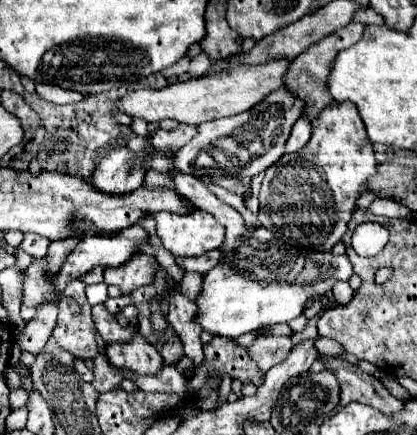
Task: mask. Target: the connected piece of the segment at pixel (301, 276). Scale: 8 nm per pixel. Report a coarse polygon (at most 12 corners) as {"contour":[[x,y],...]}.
{"contour":[[193,175],[175,189],[225,225],[195,299],[203,331],[287,323],[353,267],[295,249]]}

